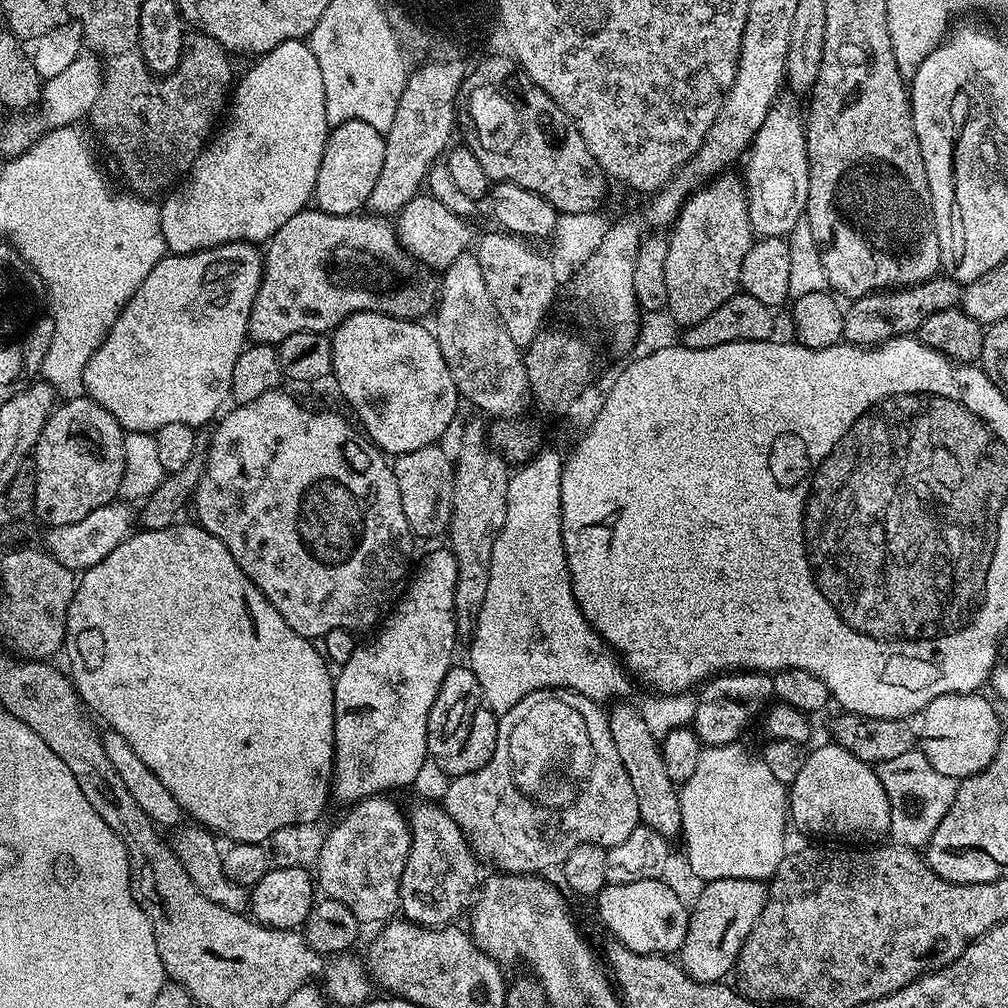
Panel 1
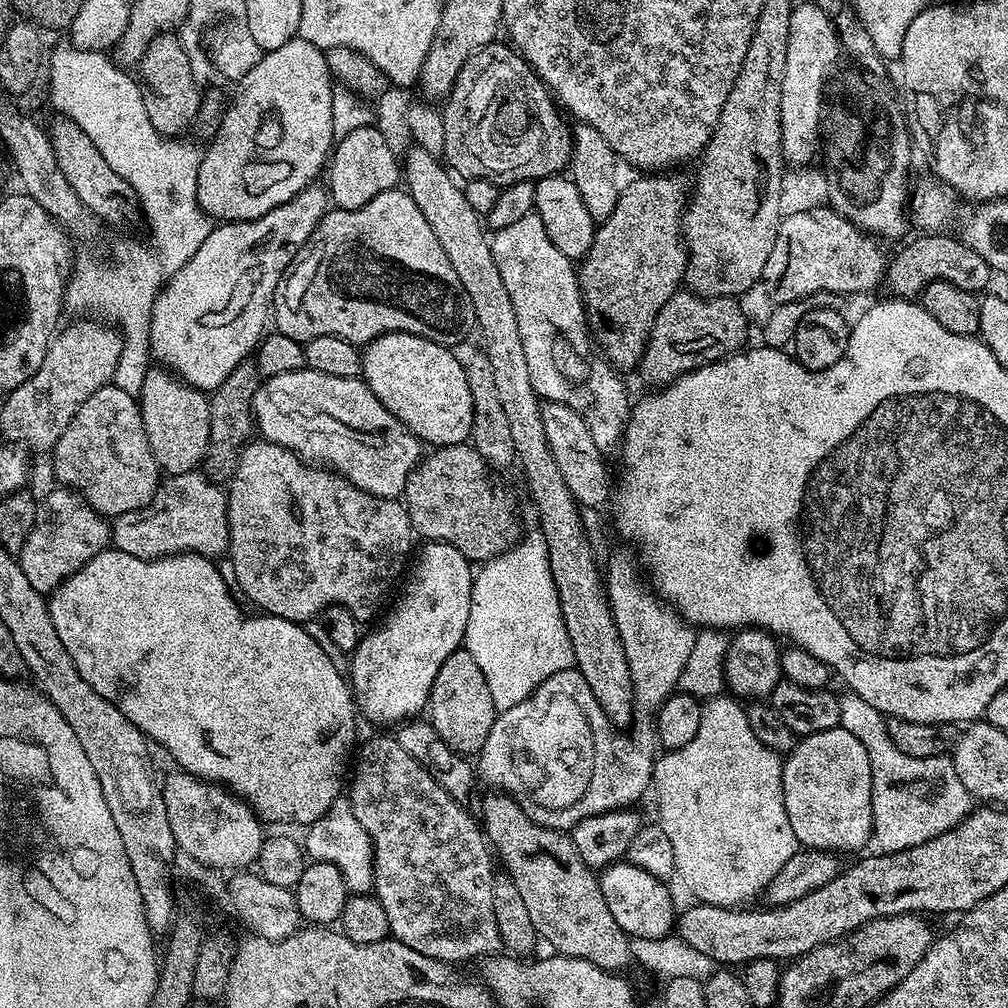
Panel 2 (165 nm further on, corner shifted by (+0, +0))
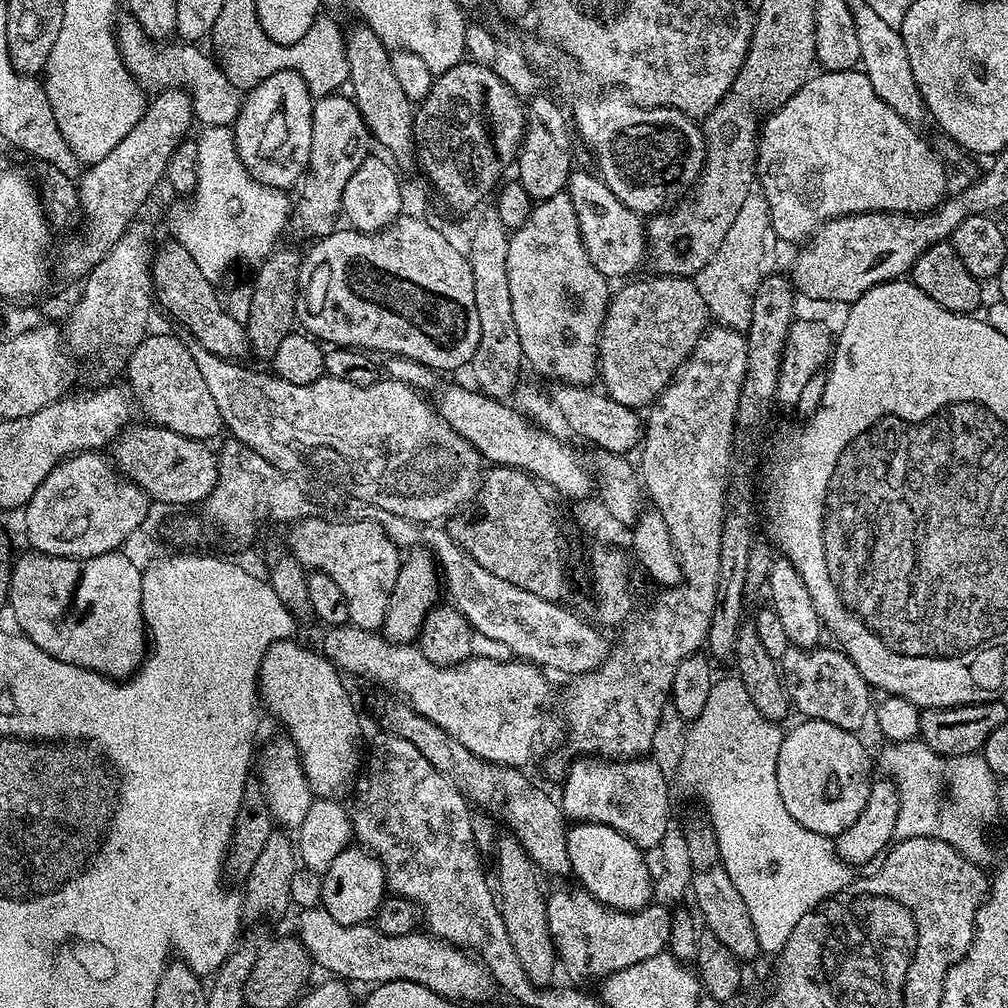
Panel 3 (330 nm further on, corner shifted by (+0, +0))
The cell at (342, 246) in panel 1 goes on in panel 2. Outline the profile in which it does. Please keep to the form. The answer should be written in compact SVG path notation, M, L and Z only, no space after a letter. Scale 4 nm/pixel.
M400 186L370 198L361 208L329 210L278 282L270 316L275 331L286 334L286 338L307 342L333 336L357 346L366 346L387 332L405 332L456 346L476 323L474 306L470 306L470 298L462 290L442 242L438 242L438 234L430 230L426 214L418 210L411 194Z

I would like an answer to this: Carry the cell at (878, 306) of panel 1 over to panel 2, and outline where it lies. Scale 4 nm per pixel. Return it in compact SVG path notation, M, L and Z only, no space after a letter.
M920 234L917 240L912 240L897 256L888 261L886 285L893 297L916 298L930 282L941 280L958 286L958 290L966 290L977 294L983 293L988 283L994 279L992 267L970 246L966 246L955 235Z

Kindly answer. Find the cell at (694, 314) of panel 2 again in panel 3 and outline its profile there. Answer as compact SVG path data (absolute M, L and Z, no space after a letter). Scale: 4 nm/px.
M652 274L652 275L649 275L649 277L650 277L649 280L633 279L631 282L628 282L628 283L633 282L633 284L628 284L625 286L625 288L618 289L617 292L615 289L614 295L608 301L608 313L606 313L606 315L604 316L604 324L603 326L600 327L600 342L598 345L598 380L599 380L599 383L601 382L604 383L604 385L602 385L603 391L610 398L614 398L614 402L622 402L622 406L626 406L627 408L635 408L637 410L647 409L649 405L651 405L653 400L656 400L657 398L660 397L662 393L664 393L664 388L672 381L673 378L676 377L677 370L679 370L682 367L682 365L684 365L684 363L688 361L688 356L694 350L694 346L698 346L698 342L700 341L702 337L704 337L705 332L707 332L710 327L710 317L708 314L708 307L706 306L706 302L702 302L702 294L698 294L698 290L696 289L695 283L693 283L693 281L689 279L689 277L662 276L659 274Z

